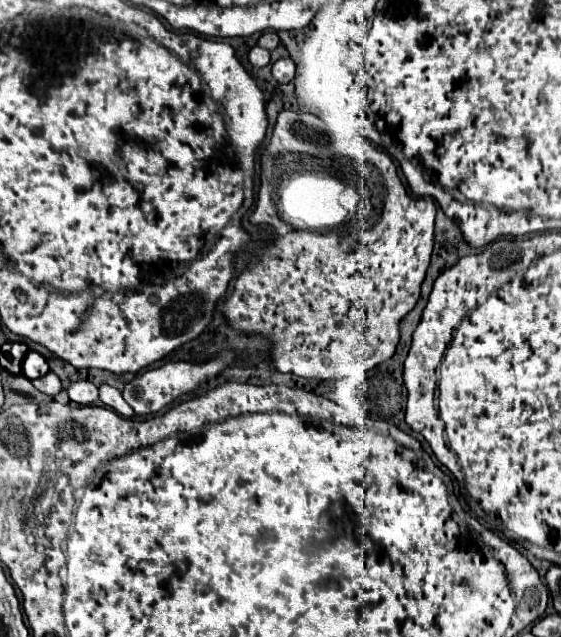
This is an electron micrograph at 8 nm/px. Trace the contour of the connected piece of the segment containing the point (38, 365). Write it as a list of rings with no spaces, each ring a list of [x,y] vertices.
[[[29,351],[27,357],[23,359],[21,371],[27,379],[37,379],[39,375],[45,375],[49,371],[49,367],[47,367],[47,361],[43,359],[43,355],[39,355],[37,351]]]

